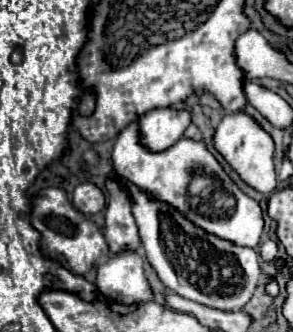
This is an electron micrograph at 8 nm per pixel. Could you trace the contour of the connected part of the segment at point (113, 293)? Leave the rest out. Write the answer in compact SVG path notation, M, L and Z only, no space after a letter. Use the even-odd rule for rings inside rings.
M122 253L98 267L96 277L98 291L116 303L142 303L152 301L154 293L142 269L140 255Z

